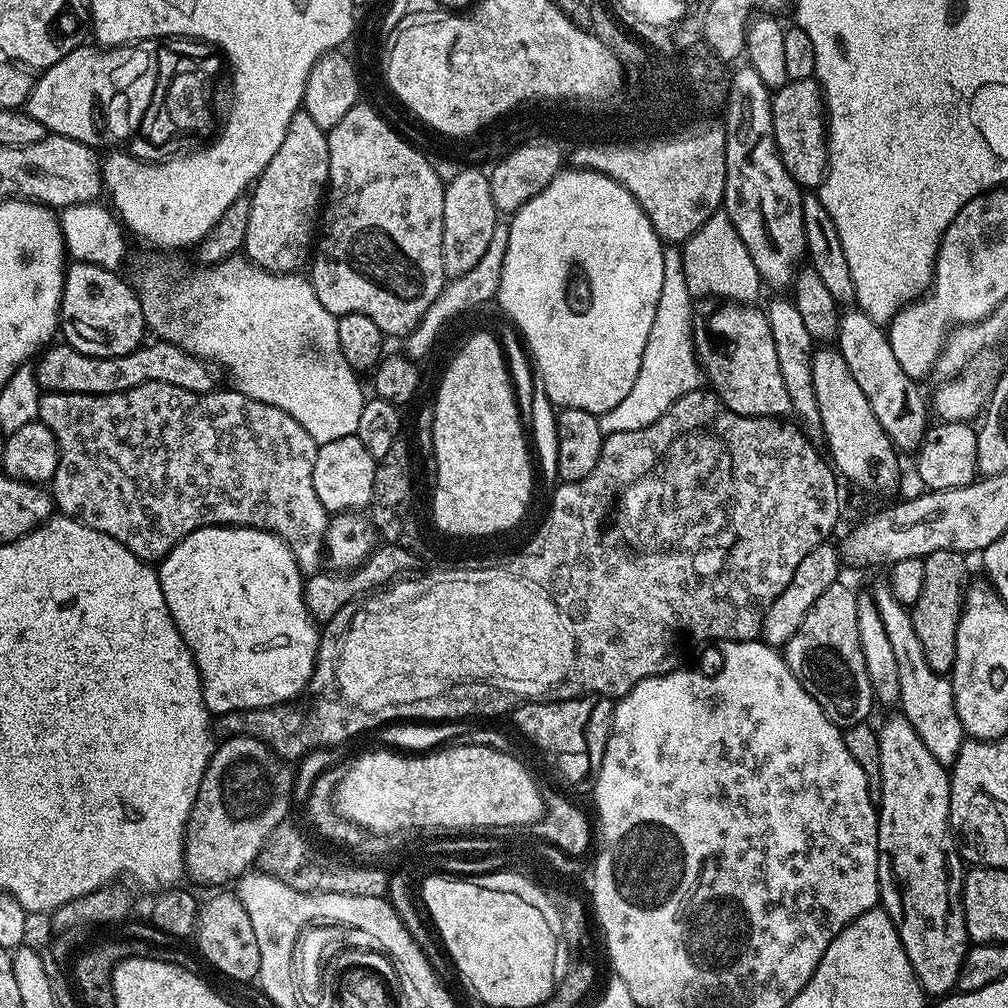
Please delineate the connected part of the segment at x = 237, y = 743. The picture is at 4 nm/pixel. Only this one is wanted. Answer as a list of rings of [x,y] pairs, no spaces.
[[[232,734],[229,737],[225,744],[221,743],[213,752],[212,761],[206,766],[206,774],[202,778],[198,798],[192,807],[192,819],[189,820],[186,829],[187,871],[193,872],[200,880],[214,884],[220,884],[223,880],[231,879],[233,881],[247,873],[257,863],[260,852],[263,851],[264,845],[275,833],[276,827],[287,821],[290,816],[284,804],[270,806],[268,814],[264,814],[264,818],[258,818],[258,822],[254,822],[254,834],[244,832],[244,830],[248,830],[246,828],[248,824],[234,824],[234,822],[228,820],[228,816],[224,816],[222,794],[230,794],[230,790],[234,790],[234,782],[226,780],[224,774],[236,774],[236,776],[240,774],[242,776],[240,768],[228,768],[230,762],[238,760],[238,756],[242,756],[242,754],[248,756],[248,752],[258,750],[258,742],[250,742],[250,736]]]

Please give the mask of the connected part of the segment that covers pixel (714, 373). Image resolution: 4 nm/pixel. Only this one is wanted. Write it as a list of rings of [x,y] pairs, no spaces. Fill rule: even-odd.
[[[720,306],[720,307],[724,307],[724,308],[718,309],[717,312],[714,313],[713,316],[709,318],[708,328],[712,332],[725,332],[725,334],[728,335],[729,338],[732,339],[732,340],[728,340],[728,341],[719,340],[718,337],[711,336],[711,334],[708,333],[708,332],[704,332],[702,334],[699,333],[699,336],[698,336],[698,359],[699,359],[699,361],[702,365],[703,371],[706,373],[707,381],[708,381],[708,378],[709,378],[709,380],[713,384],[713,385],[711,384],[711,387],[714,389],[716,395],[719,396],[721,400],[723,400],[724,405],[726,407],[728,407],[730,409],[730,411],[738,413],[739,416],[748,416],[748,417],[766,416],[766,417],[771,417],[773,415],[773,412],[772,412],[772,408],[771,408],[770,405],[768,405],[768,404],[756,404],[760,400],[759,394],[756,393],[756,392],[762,391],[763,388],[779,389],[781,387],[782,381],[780,379],[780,367],[778,366],[778,353],[774,350],[774,338],[770,335],[770,333],[767,330],[761,331],[761,328],[762,328],[761,315],[760,315],[760,318],[756,314],[751,315],[750,313],[747,312],[746,309],[744,309],[744,308],[747,308],[747,307],[744,307],[744,306]],[[759,328],[760,328],[760,331],[761,331],[760,341],[748,340],[748,331],[756,332],[756,331],[759,330]],[[751,364],[752,364],[752,380],[751,380],[750,377],[748,377],[748,374],[746,372],[747,368],[750,367]]]

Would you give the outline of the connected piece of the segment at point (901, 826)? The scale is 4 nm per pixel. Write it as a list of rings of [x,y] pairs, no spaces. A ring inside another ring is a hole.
[[[902,714],[882,726],[879,725],[878,735],[882,774],[882,786],[878,790],[880,904],[896,924],[902,946],[925,993],[929,997],[940,998],[956,988],[964,956],[970,947],[963,902],[966,864],[960,861],[960,852],[956,849],[957,837],[948,818],[950,772],[945,765],[938,762],[938,758],[934,758],[934,754],[930,754],[922,738],[918,738],[914,726],[910,726],[910,722]]]

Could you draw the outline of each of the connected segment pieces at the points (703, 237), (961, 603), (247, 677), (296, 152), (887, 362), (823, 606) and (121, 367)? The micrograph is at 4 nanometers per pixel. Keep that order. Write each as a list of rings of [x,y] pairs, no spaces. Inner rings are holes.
[[[721,210],[709,218],[691,238],[683,241],[682,251],[684,277],[692,297],[721,296],[724,302],[748,302],[744,300],[752,300],[759,294],[760,275],[727,212]]]
[[[943,548],[931,553],[922,560],[924,582],[920,597],[911,609],[912,625],[918,634],[918,642],[922,642],[924,657],[930,662],[935,672],[951,673],[956,661],[956,643],[960,629],[960,617],[966,607],[964,598],[964,579],[968,576],[968,564],[965,553],[953,552],[951,548]]]
[[[224,526],[219,529],[220,536],[212,536],[214,534],[212,528],[196,528],[192,532],[190,536],[184,536],[170,551],[168,551],[168,555],[163,557],[159,561],[158,564],[158,575],[160,578],[160,585],[162,586],[162,594],[166,598],[166,606],[172,609],[172,617],[174,618],[174,622],[178,626],[178,630],[182,634],[182,638],[188,644],[188,648],[192,652],[192,656],[196,660],[196,669],[200,671],[200,685],[204,687],[204,705],[208,707],[209,713],[216,714],[216,712],[220,712],[219,714],[227,714],[229,712],[238,712],[238,713],[246,713],[251,711],[252,709],[267,709],[272,710],[275,709],[275,704],[284,704],[287,700],[292,700],[296,695],[299,694],[300,691],[305,687],[306,689],[309,687],[313,672],[316,669],[316,663],[318,661],[318,654],[316,651],[320,648],[320,632],[316,627],[318,627],[317,621],[314,619],[314,616],[308,610],[308,601],[306,599],[306,591],[305,591],[305,581],[300,578],[300,572],[302,573],[301,565],[296,563],[296,556],[292,552],[292,549],[289,548],[288,544],[284,539],[280,536],[275,536],[273,532],[264,532],[260,528],[245,528],[243,526]],[[199,548],[220,548],[220,556],[203,556],[202,553],[196,552]]]
[[[304,110],[294,114],[290,126],[286,130],[286,138],[282,138],[282,146],[278,146],[278,154],[266,166],[260,179],[254,185],[248,206],[248,248],[252,256],[261,264],[266,264],[275,274],[292,274],[309,263],[314,250],[306,250],[306,242],[314,242],[304,236],[310,220],[318,220],[322,212],[322,201],[328,186],[328,138],[326,132],[319,128],[317,122],[310,118]]]
[[[861,310],[845,311],[840,318],[838,347],[842,358],[846,358],[846,366],[850,366],[854,382],[858,382],[862,394],[866,394],[866,402],[870,402],[874,418],[878,418],[893,444],[900,450],[919,449],[930,424],[928,408],[920,393],[921,385],[904,373],[902,366],[898,366],[898,358],[894,358],[887,331]]]
[[[843,582],[831,584],[810,606],[810,614],[802,618],[802,626],[782,649],[788,668],[804,687],[822,706],[835,724],[847,726],[862,724],[872,712],[874,695],[870,678],[866,674],[866,654],[862,654],[862,642],[858,638],[857,593],[851,592]]]
[[[60,342],[57,348],[49,347],[39,357],[40,361],[35,361],[37,382],[45,391],[77,392],[91,396],[125,392],[146,382],[166,382],[194,392],[194,386],[190,386],[190,355],[172,342],[163,343],[145,343],[125,356],[91,356],[74,350],[66,342]]]

